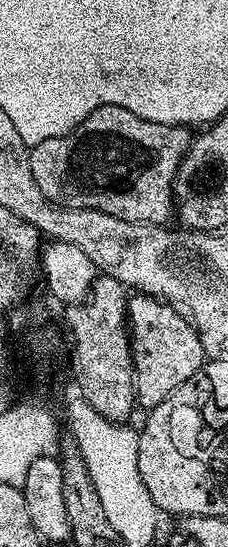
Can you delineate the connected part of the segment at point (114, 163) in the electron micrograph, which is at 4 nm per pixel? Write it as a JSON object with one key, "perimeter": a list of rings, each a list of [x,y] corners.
{"perimeter":[[[102,106],[73,132],[53,140],[41,140],[41,144],[30,147],[29,168],[33,168],[33,180],[45,192],[48,203],[65,208],[93,208],[130,222],[163,224],[170,214],[172,217],[175,173],[191,146],[192,137],[188,127],[153,124],[153,120],[141,120],[141,116],[133,116],[125,108]]]}

